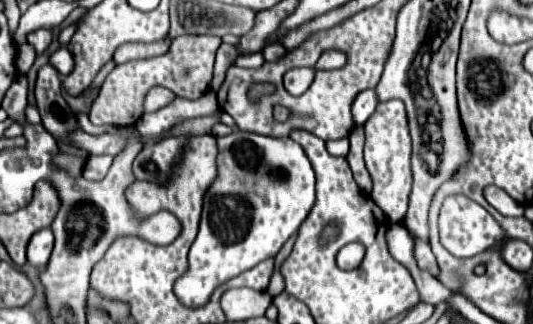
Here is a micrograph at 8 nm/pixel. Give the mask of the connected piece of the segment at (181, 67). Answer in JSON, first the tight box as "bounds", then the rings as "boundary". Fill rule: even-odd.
{"bounds":[90,36,222,126],"boundary":[[[182,36],[170,44],[170,52],[150,58],[150,60],[132,60],[128,64],[116,66],[112,70],[96,98],[90,120],[94,124],[114,124],[114,126],[134,126],[144,112],[144,100],[148,90],[154,86],[166,86],[176,96],[189,100],[196,100],[208,90],[213,78],[216,51],[222,43],[218,36]],[[182,38],[184,38],[184,56],[182,56]],[[199,54],[199,68],[194,68],[194,59]]]}

